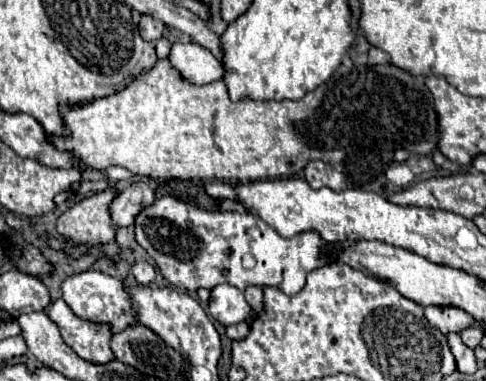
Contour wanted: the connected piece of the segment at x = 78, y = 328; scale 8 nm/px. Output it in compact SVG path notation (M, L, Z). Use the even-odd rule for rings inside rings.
M57 299L47 309L49 319L59 327L65 343L85 361L107 363L113 359L113 351L109 349L111 329L107 325L97 325L79 319L63 299Z

